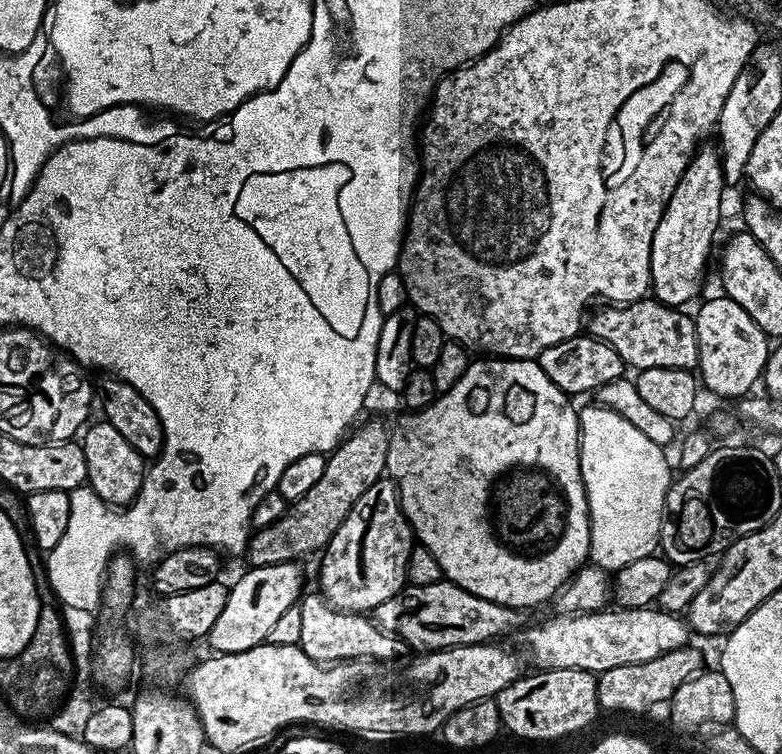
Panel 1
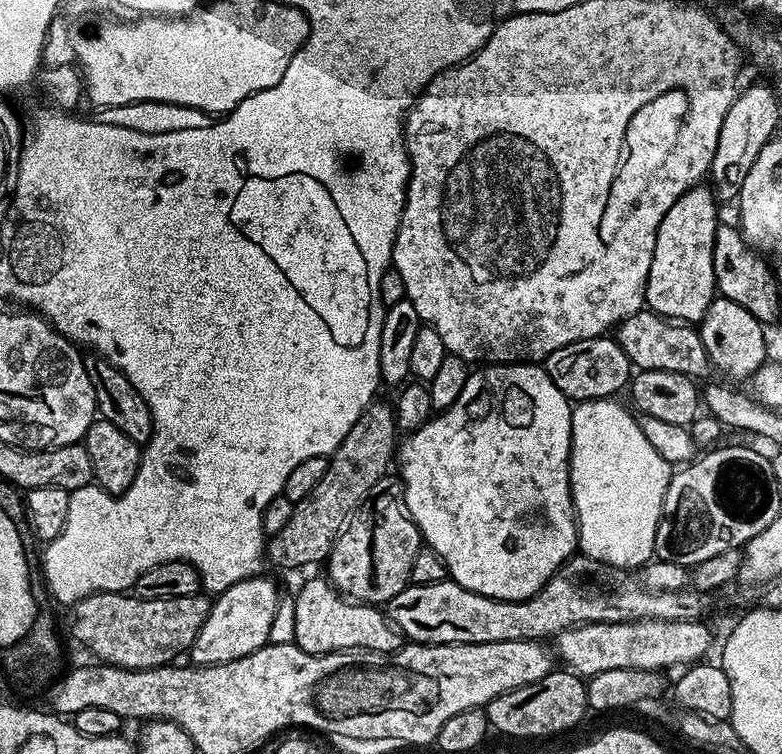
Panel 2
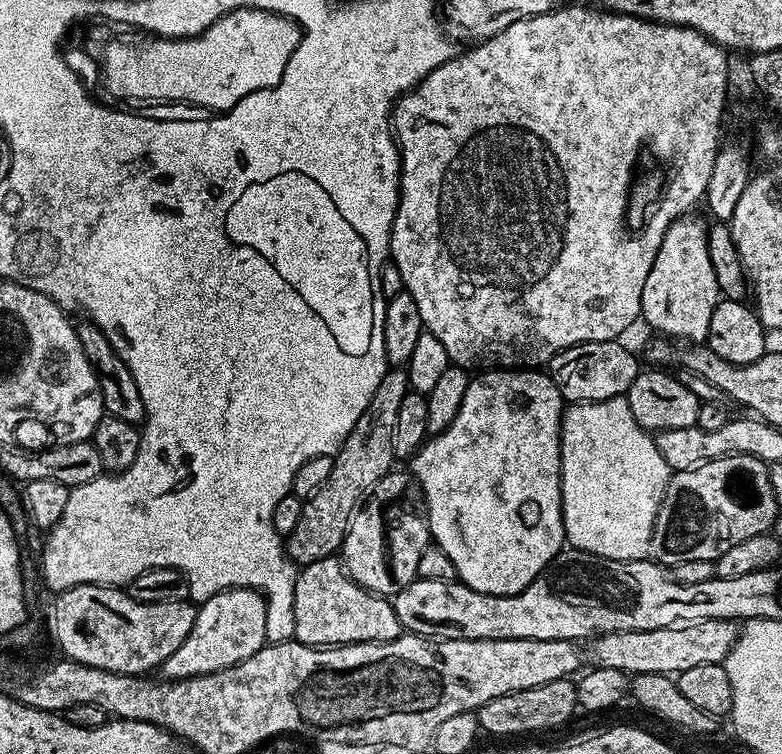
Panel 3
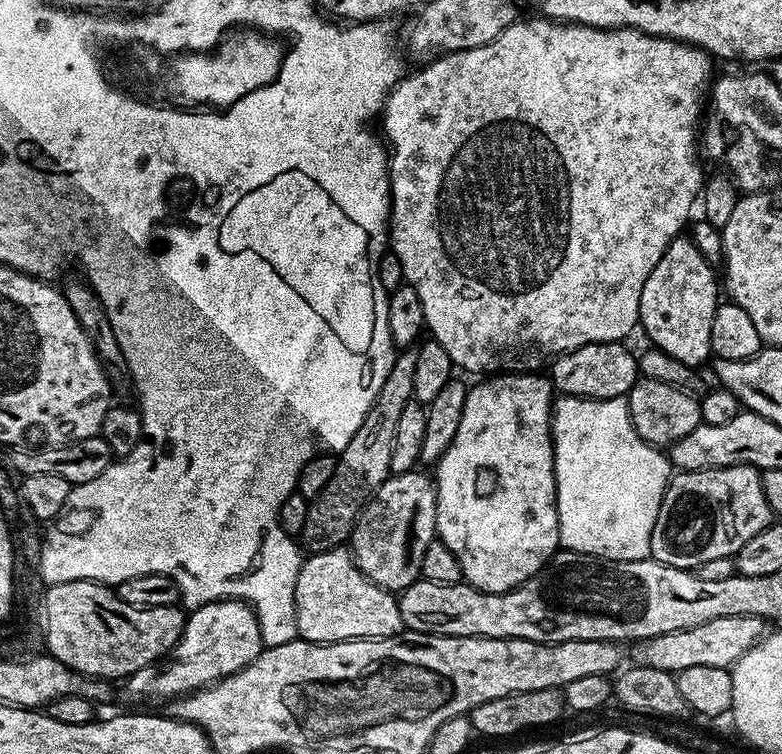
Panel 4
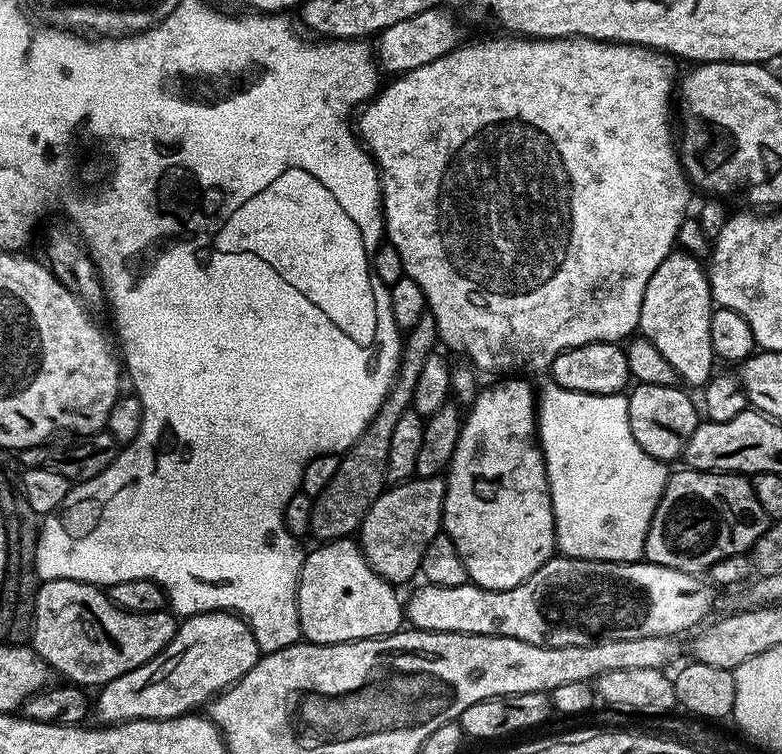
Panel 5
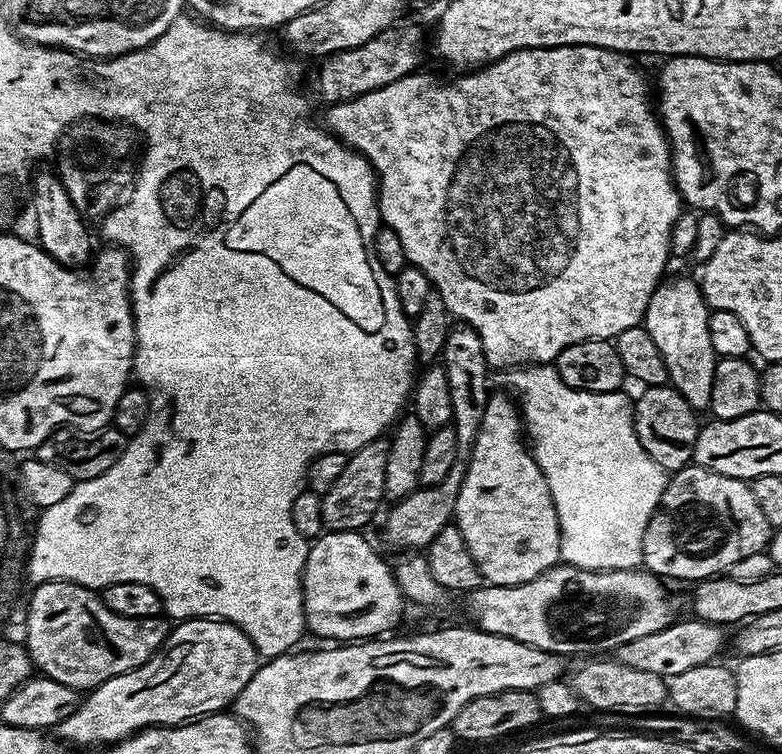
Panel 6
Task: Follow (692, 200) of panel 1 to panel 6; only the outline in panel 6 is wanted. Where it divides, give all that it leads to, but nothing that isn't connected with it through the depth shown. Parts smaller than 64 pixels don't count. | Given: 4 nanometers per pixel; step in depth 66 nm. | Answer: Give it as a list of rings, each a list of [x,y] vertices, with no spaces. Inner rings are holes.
[[[665,279],[659,286],[654,290],[654,294],[650,298],[650,302],[646,306],[646,314],[642,321],[643,328],[648,332],[650,338],[654,340],[654,346],[657,347],[658,353],[661,354],[662,360],[666,364],[666,370],[668,371],[668,379],[670,381],[671,387],[678,390],[678,394],[682,394],[682,398],[686,398],[686,402],[690,402],[690,406],[697,410],[704,410],[708,408],[708,403],[710,402],[710,386],[714,386],[714,366],[717,362],[716,351],[714,346],[710,346],[710,326],[708,325],[708,318],[710,315],[710,309],[706,301],[704,301],[704,296],[700,292],[700,285],[695,279],[692,280],[668,280]]]

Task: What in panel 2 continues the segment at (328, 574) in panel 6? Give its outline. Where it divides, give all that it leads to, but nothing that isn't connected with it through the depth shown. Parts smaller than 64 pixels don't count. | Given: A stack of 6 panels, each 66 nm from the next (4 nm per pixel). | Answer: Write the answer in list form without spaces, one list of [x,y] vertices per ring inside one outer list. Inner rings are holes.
[[[327,578],[308,580],[294,597],[295,644],[310,654],[367,650],[396,652],[402,647],[402,636],[395,624],[379,607],[345,598]]]

